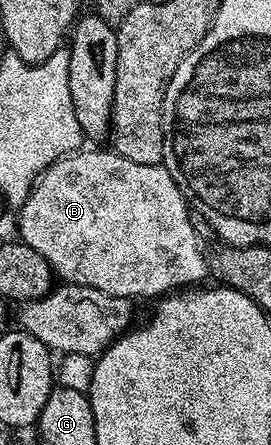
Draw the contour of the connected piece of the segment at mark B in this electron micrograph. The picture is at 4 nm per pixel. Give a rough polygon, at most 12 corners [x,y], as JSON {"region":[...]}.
{"region":[[61,157],[19,240],[128,300],[207,276],[164,163]]}

